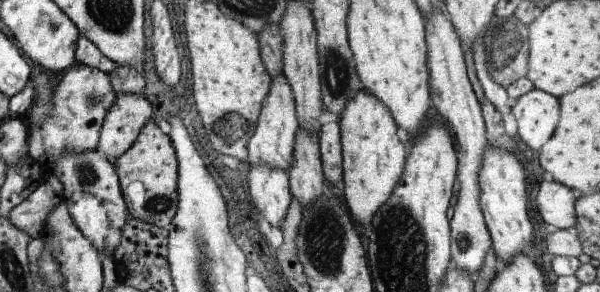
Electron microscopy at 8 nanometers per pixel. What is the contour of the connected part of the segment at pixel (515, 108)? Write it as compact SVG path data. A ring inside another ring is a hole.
M532 89L522 95L511 106L511 112L518 123L519 142L523 147L540 150L555 133L560 120L559 98L541 89Z

